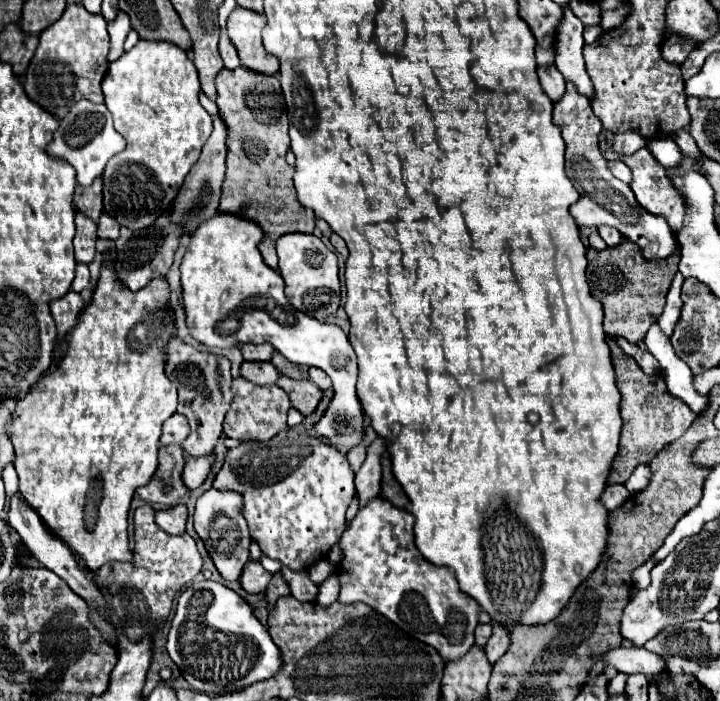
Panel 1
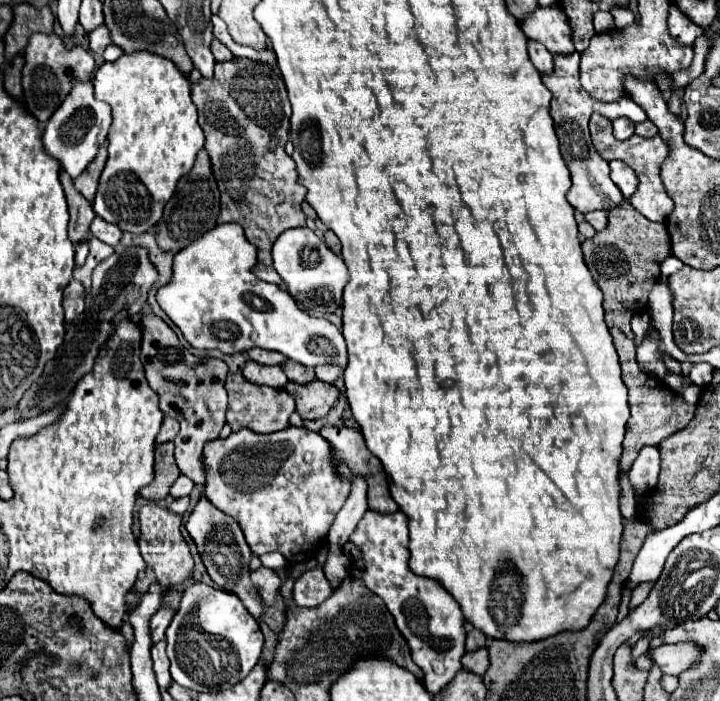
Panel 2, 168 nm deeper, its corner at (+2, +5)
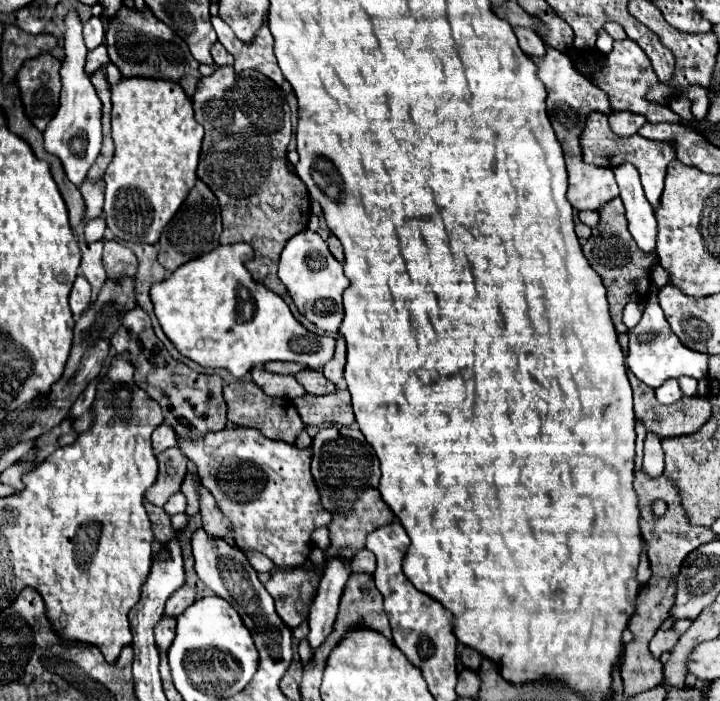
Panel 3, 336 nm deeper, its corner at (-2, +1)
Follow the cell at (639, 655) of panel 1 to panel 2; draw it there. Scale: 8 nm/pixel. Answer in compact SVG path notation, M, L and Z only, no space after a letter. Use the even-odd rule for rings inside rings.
M674 643L674 645L662 645L658 649L648 649L652 653L654 663L668 675L680 675L692 665L700 661L702 647L696 643Z

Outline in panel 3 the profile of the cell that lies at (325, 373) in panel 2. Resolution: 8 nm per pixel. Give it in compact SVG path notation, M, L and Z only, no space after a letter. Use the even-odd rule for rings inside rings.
M340 335L338 337L338 345L336 345L336 353L334 353L332 361L324 365L322 373L324 373L324 377L328 381L340 385L342 377L344 377L344 365L346 365L346 343L344 343L344 337Z

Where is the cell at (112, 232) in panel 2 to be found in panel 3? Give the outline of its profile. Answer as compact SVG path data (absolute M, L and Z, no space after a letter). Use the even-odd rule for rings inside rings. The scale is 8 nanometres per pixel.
M102 239L104 241L104 267L106 267L106 275L110 279L120 279L120 277L126 277L126 275L136 275L136 255L112 241L112 239Z

